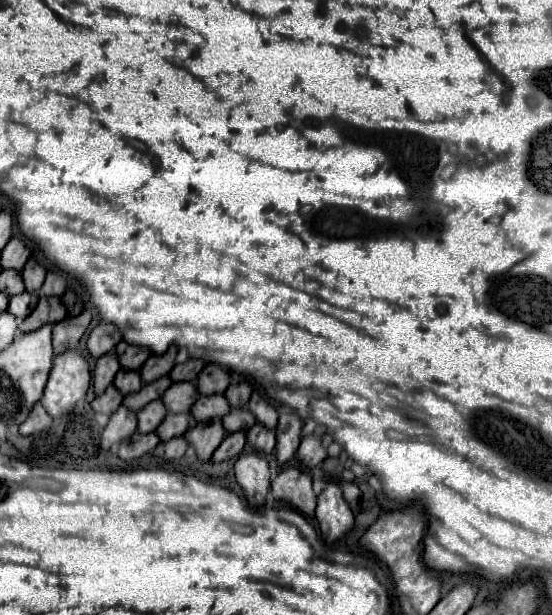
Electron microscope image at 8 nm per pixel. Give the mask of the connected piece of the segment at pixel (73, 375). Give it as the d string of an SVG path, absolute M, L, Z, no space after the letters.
M78 350L56 356L40 404L52 418L72 412L76 402L86 396L90 386L90 368Z

